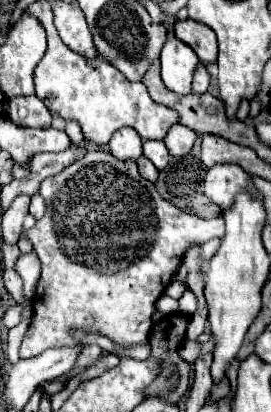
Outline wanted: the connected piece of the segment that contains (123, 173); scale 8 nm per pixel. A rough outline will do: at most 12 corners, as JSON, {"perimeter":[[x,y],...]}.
{"perimeter":[[136,162],[46,178],[20,358],[148,342],[186,248],[224,236]]}

